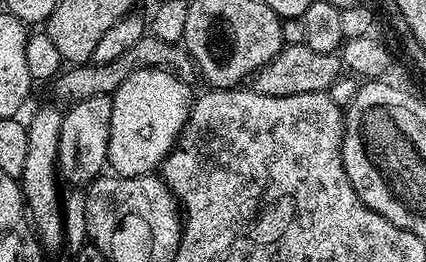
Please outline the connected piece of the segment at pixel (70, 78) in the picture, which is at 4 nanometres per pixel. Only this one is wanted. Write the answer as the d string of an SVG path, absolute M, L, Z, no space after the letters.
M146 33L138 41L134 41L134 45L130 45L130 49L125 49L121 55L114 57L114 61L92 63L91 65L72 65L61 70L54 83L56 95L64 102L64 105L74 104L79 99L95 95L111 96L118 89L118 85L122 85L122 81L126 81L126 77L130 77L130 73L138 73L142 69L154 69L155 67L160 71L169 71L171 75L176 75L189 85L195 84L195 79L198 79L198 68L188 56L186 48L180 43L158 41L158 37Z

